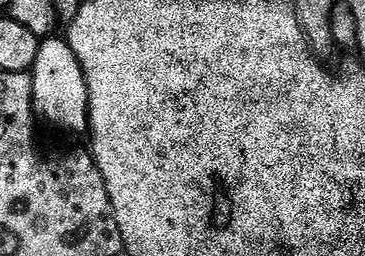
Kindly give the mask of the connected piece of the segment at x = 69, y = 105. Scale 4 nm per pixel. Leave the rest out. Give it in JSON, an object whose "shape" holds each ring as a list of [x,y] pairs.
{"shape":[[[51,35],[39,44],[32,70],[32,95],[34,112],[39,118],[47,117],[56,128],[63,129],[66,133],[87,132],[90,124],[90,100],[86,76],[69,40],[62,38],[61,41],[58,35]]]}

